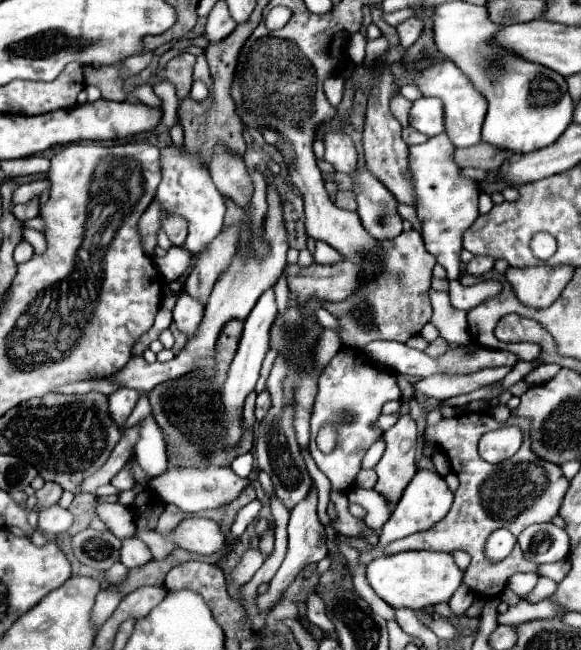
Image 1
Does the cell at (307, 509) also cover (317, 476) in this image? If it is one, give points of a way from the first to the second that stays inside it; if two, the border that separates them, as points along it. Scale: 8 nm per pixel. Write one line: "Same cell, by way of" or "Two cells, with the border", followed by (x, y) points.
Two cells, with the border (313, 486), (317, 489), (318, 494), (317, 514), (322, 525), (326, 527)

